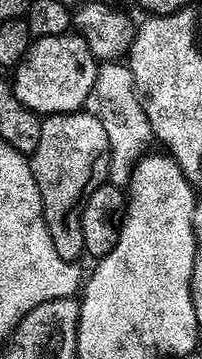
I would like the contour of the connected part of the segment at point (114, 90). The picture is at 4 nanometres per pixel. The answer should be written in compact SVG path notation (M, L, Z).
M102 62L99 63L96 82L92 82L92 90L84 105L85 111L100 118L100 126L104 126L104 134L108 134L110 147L109 183L125 189L130 182L130 174L139 157L143 155L146 143L152 140L149 120L134 91L133 74L129 63Z

